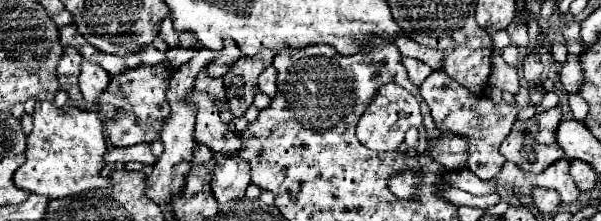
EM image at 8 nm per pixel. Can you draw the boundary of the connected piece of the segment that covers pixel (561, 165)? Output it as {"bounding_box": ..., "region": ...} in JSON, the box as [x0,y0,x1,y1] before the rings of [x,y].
{"bounding_box":[519,159,579,203],"region":[[[567,159],[555,161],[551,167],[548,167],[541,175],[525,175],[523,177],[523,187],[519,189],[521,193],[533,193],[537,187],[553,189],[559,193],[563,203],[573,203],[579,197],[579,189],[575,187],[571,175],[569,175],[569,163]]]}

